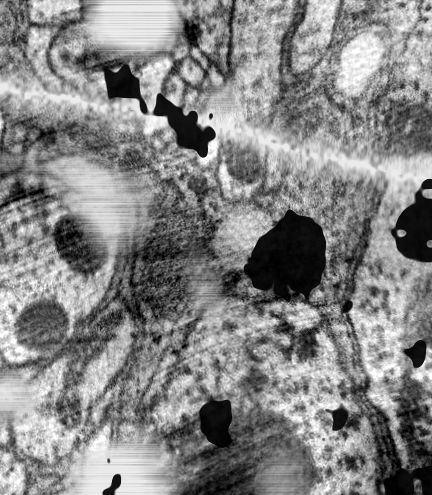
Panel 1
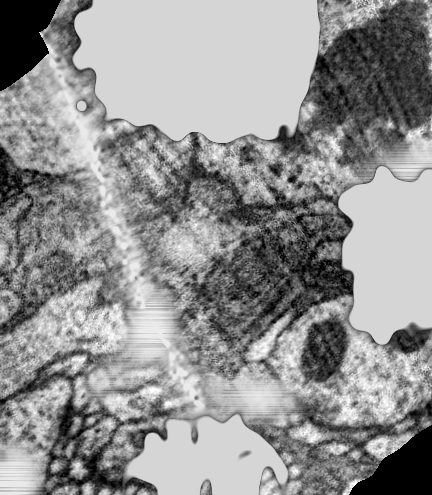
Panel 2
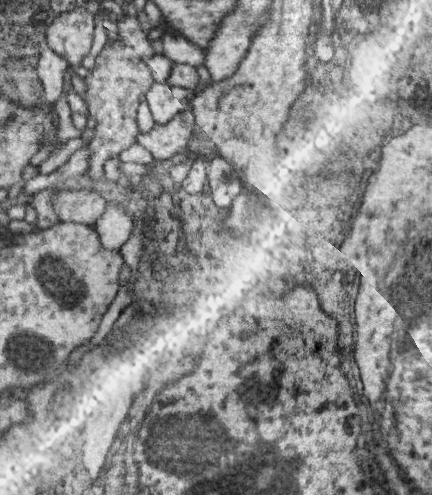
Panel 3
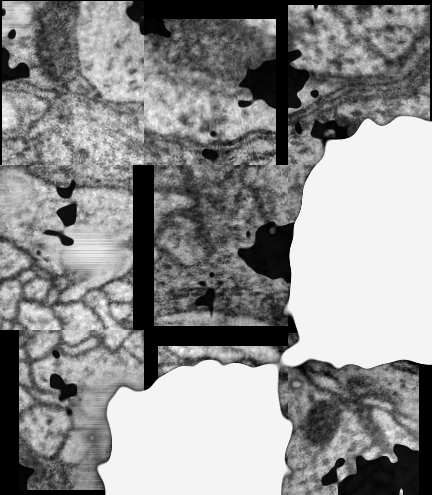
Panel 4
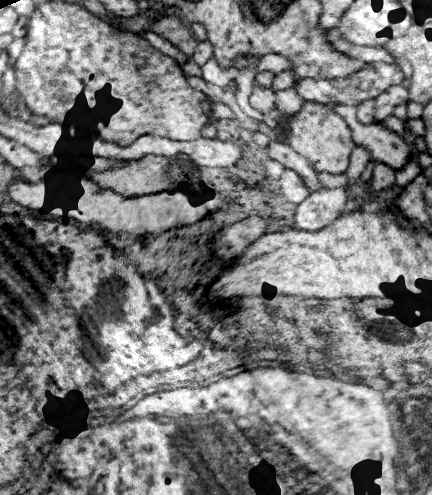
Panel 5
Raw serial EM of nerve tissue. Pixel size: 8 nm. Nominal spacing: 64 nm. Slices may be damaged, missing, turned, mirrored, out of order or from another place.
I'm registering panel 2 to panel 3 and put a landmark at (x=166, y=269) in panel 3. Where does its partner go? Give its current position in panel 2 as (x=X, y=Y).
(x=251, y=293)

